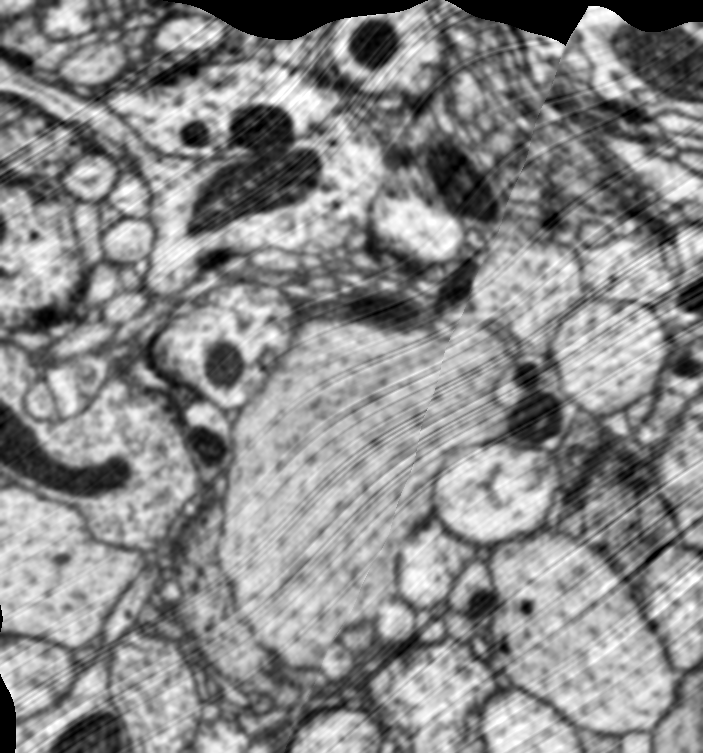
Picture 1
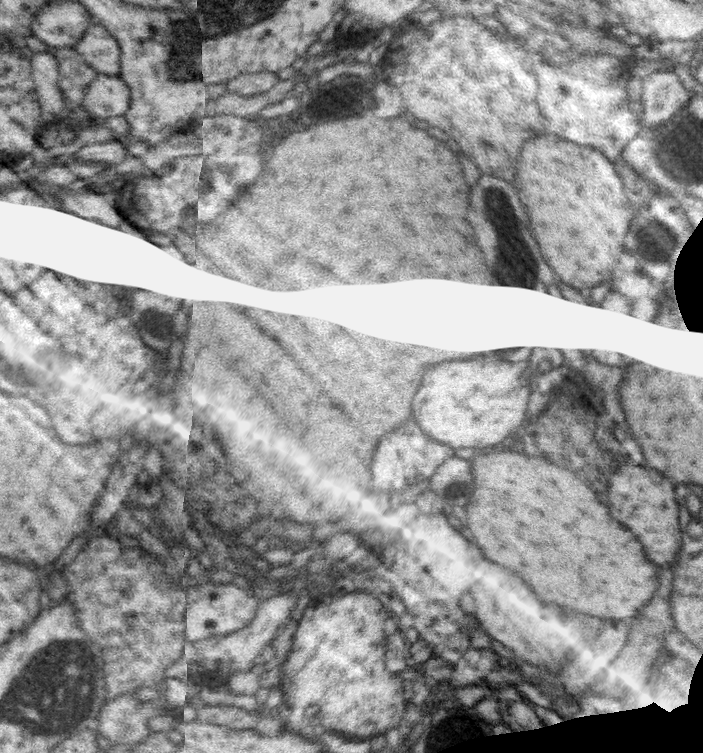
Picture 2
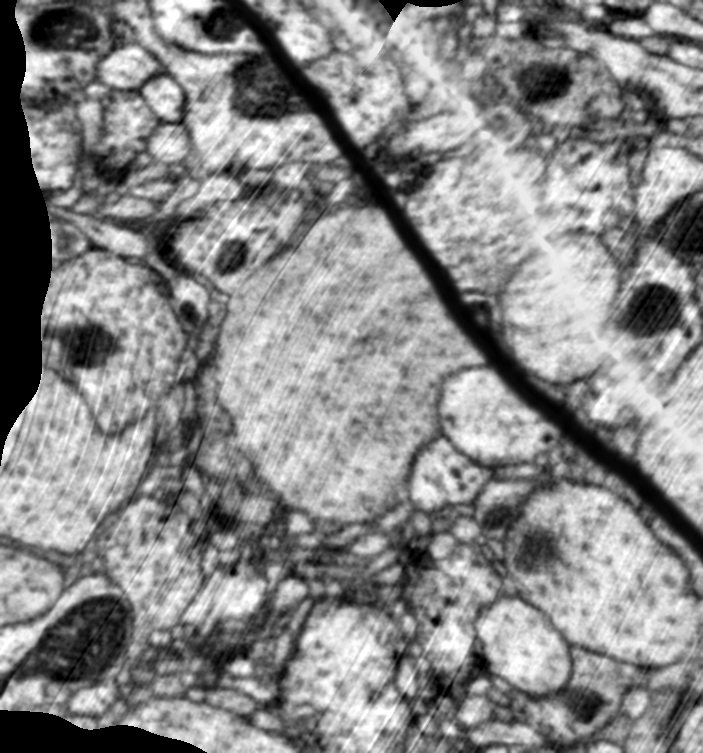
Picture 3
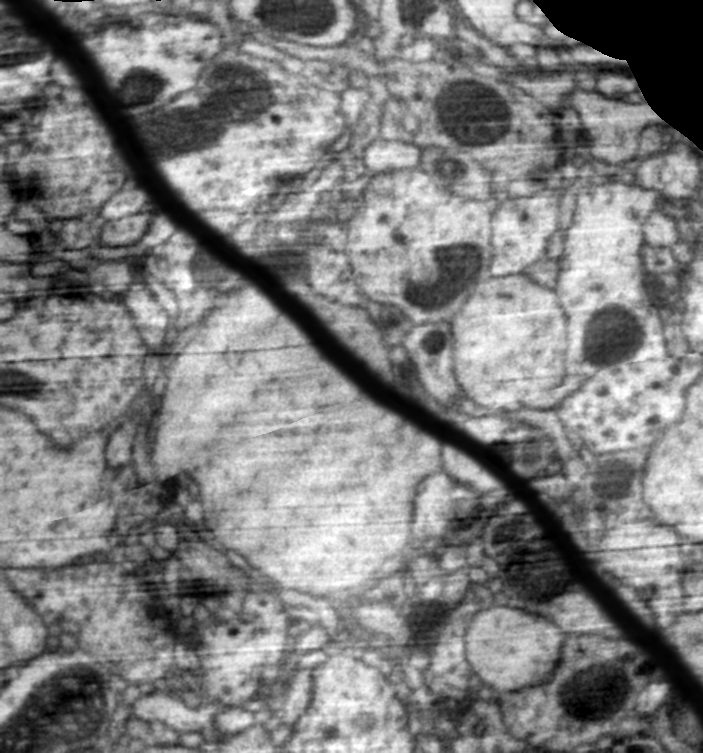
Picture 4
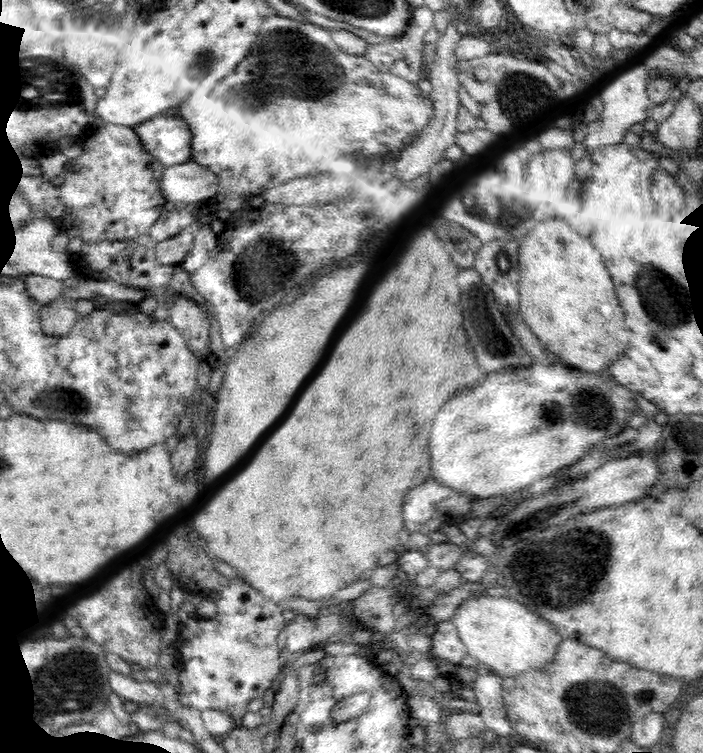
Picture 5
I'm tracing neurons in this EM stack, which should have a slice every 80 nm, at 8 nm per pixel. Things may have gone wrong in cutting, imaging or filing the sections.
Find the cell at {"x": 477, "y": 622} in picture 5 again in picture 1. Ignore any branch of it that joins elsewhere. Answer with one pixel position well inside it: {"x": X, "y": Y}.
{"x": 539, "y": 747}

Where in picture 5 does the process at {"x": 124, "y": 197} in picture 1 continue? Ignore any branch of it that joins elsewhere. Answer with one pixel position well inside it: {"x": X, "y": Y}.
{"x": 166, "y": 136}

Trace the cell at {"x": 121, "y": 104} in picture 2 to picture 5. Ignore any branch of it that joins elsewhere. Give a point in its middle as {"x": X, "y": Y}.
{"x": 193, "y": 183}

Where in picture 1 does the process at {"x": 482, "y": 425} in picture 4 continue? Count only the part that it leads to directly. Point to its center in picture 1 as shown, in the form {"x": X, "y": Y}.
{"x": 490, "y": 488}

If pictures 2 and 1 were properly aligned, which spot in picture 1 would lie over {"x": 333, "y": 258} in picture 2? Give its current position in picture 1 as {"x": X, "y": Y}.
{"x": 343, "y": 440}

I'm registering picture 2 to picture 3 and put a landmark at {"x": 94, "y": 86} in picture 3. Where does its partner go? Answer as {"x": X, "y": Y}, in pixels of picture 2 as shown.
{"x": 40, "y": 37}

